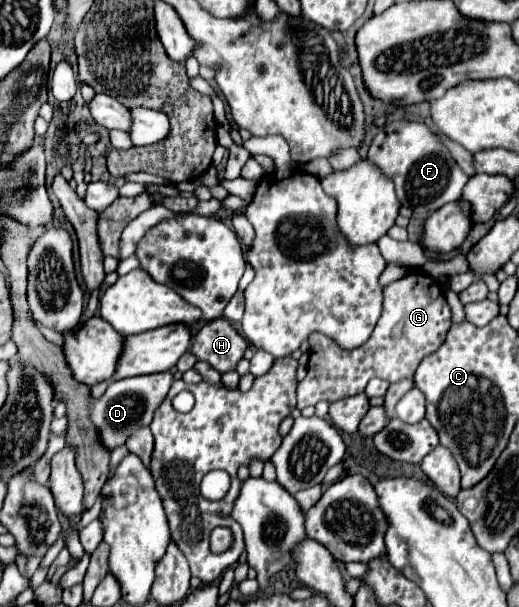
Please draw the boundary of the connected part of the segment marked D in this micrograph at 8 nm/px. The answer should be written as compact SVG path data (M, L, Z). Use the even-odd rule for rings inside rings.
M169 371L129 377L129 379L121 379L121 381L111 381L105 395L101 399L97 399L91 407L91 419L93 419L93 425L97 425L97 429L101 433L103 445L107 449L123 445L125 439L135 429L147 427L153 419L153 411L165 399L171 383L173 383L173 375Z

